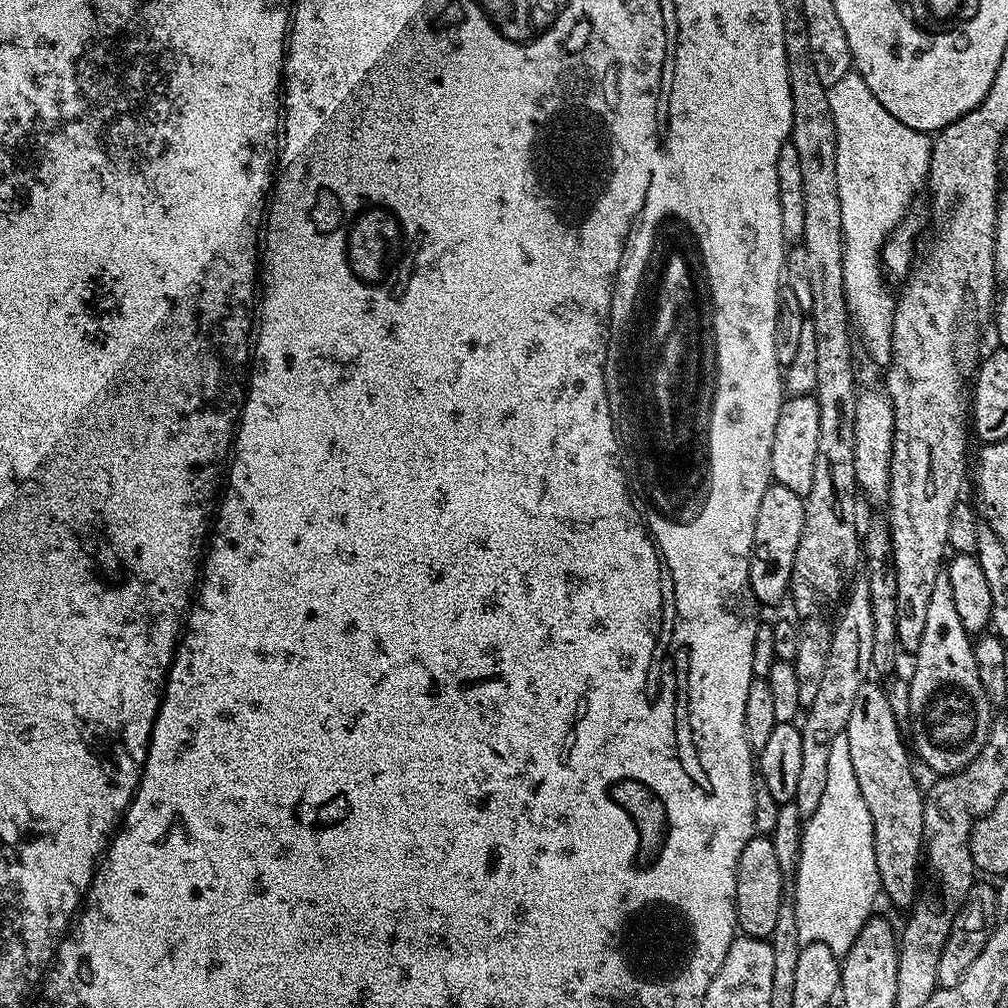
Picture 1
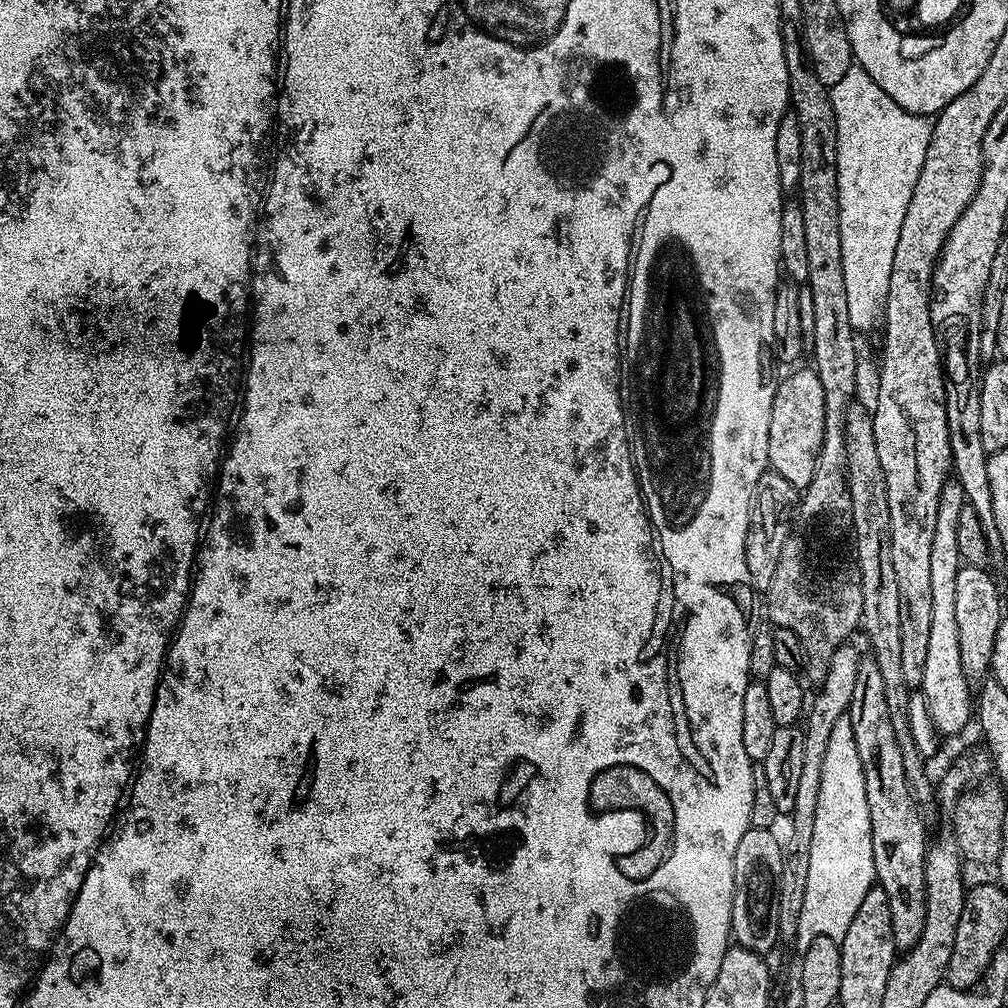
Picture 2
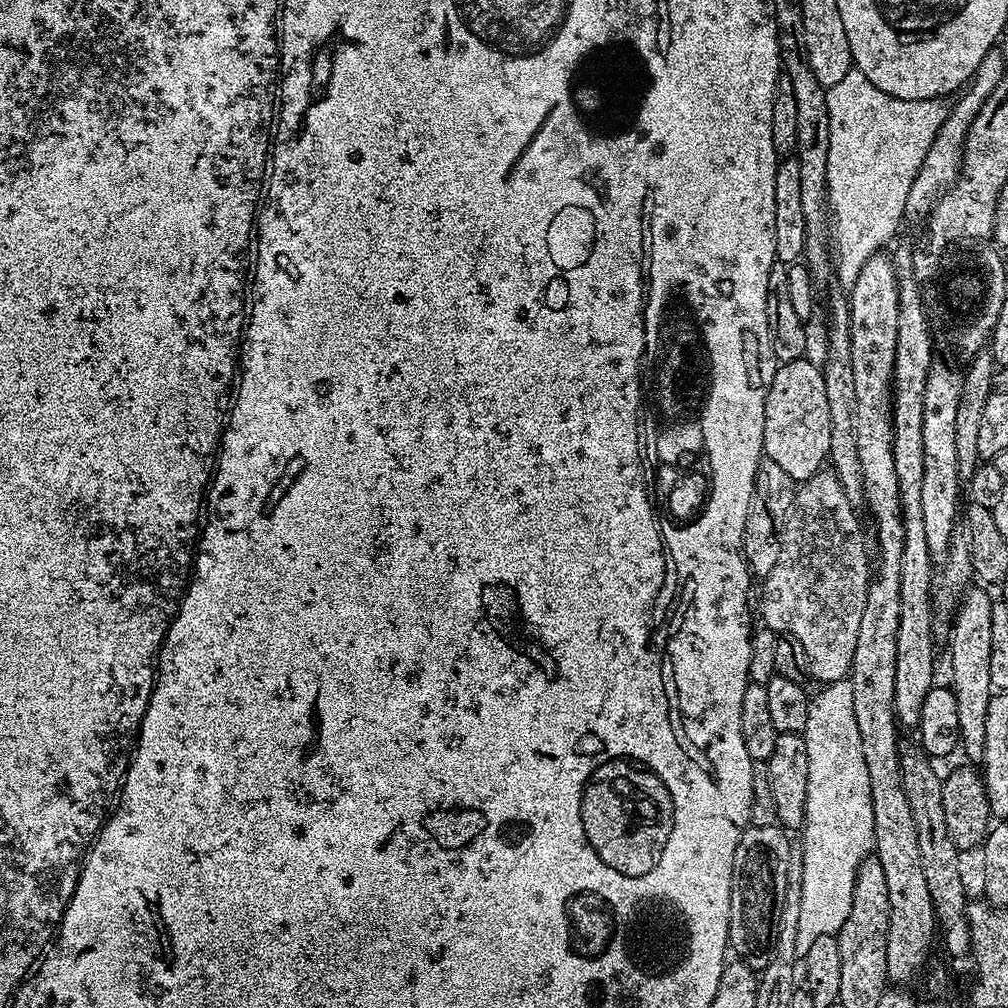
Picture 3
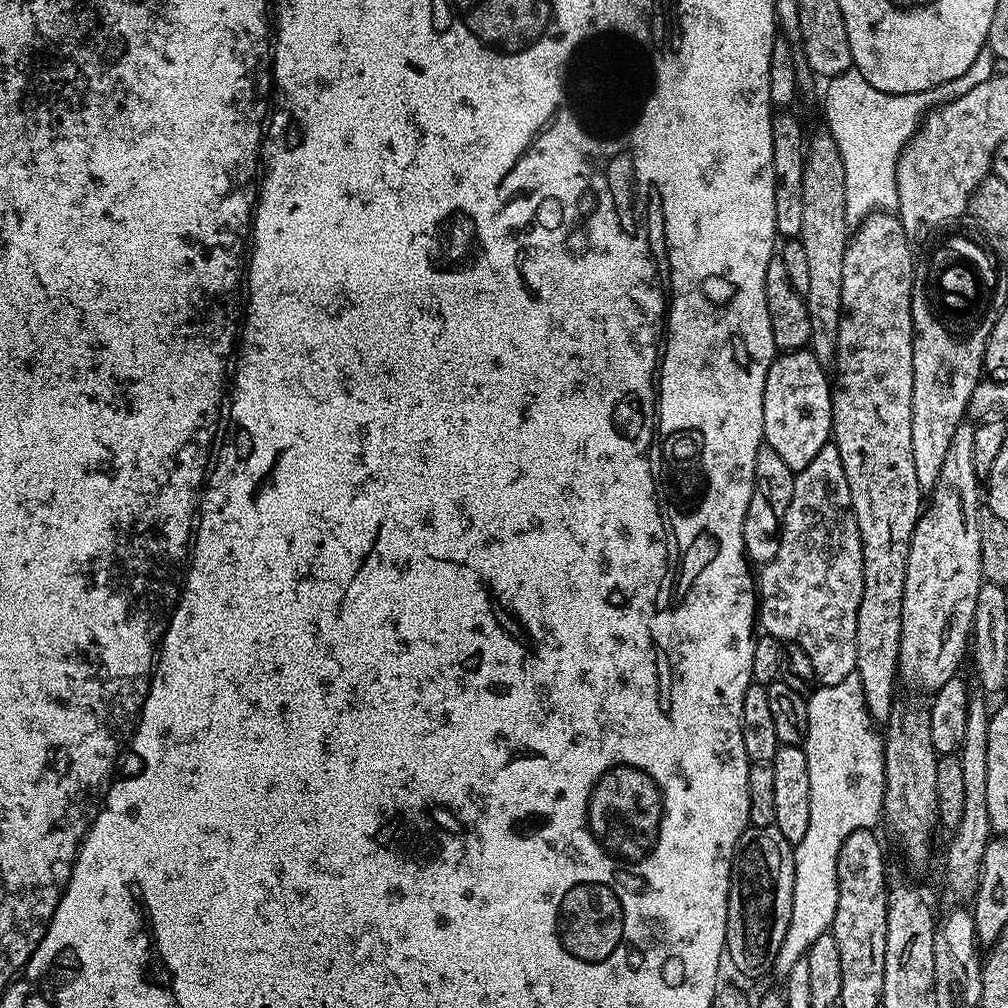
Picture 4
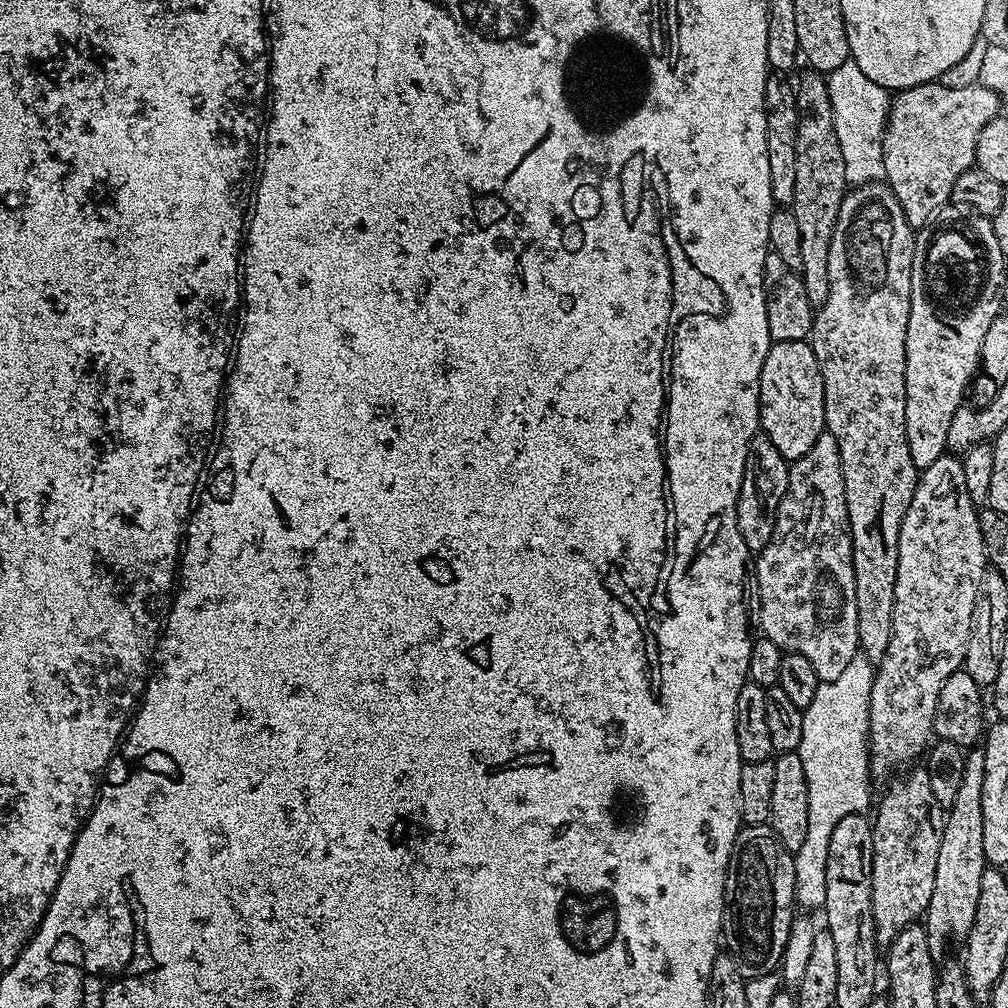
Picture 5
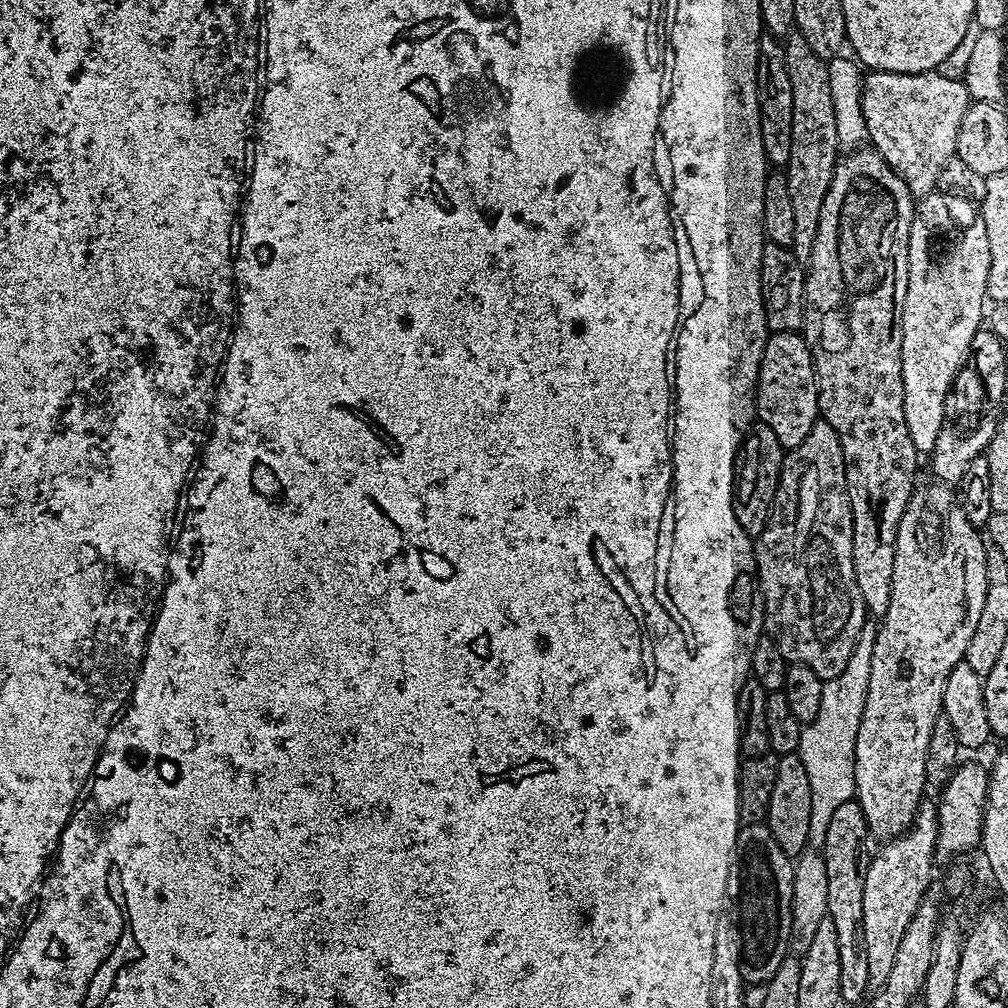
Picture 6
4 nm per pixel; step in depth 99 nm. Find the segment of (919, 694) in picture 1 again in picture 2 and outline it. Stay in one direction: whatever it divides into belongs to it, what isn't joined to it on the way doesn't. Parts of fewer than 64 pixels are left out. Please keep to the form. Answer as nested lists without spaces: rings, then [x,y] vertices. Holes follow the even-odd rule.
[[[955,482],[945,483],[940,491],[938,519],[934,522],[934,539],[930,549],[930,598],[932,615],[930,639],[926,649],[926,666],[922,670],[919,691],[924,694],[932,727],[941,737],[947,738],[960,732],[974,716],[974,688],[962,674],[962,658],[958,651],[958,622],[955,612],[955,588],[958,570],[962,566],[958,554],[958,514],[966,503],[962,486]]]

